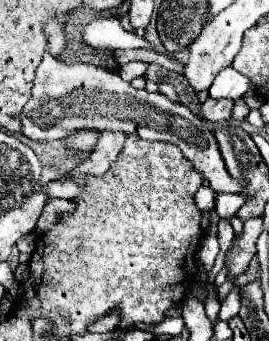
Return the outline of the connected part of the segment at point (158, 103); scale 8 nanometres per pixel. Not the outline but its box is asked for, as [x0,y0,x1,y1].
[22,53,246,193]

